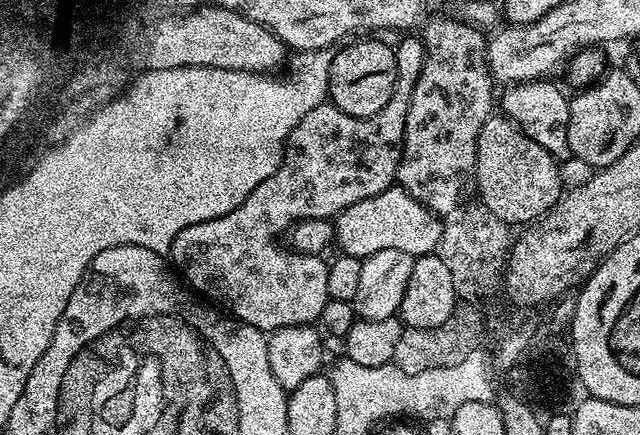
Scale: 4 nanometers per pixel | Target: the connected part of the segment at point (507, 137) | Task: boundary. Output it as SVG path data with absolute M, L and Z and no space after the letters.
M503 113L492 114L478 133L474 187L480 190L483 210L506 224L531 225L552 210L562 194L560 167L549 151L542 149L538 141L530 141Z

